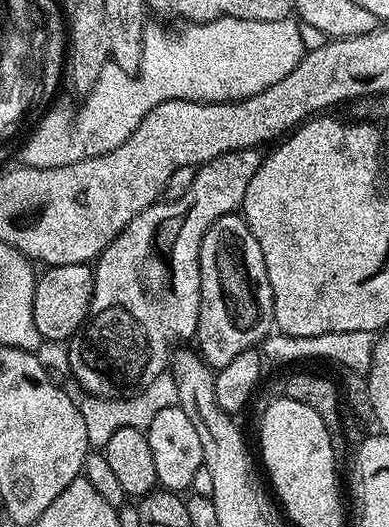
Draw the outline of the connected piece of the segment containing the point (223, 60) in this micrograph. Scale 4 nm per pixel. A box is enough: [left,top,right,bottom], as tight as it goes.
[65,17,305,155]

